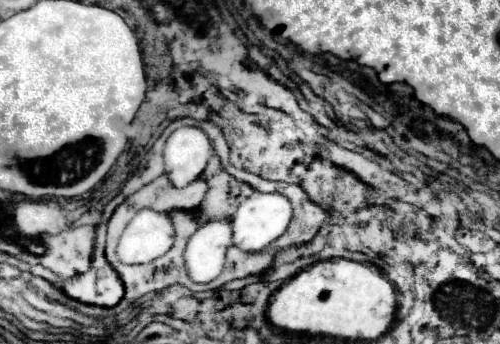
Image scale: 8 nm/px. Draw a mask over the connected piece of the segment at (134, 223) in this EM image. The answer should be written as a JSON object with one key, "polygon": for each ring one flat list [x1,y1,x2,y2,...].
{"polygon":[[141,209,125,227,117,257,123,263,151,263,171,249,173,235,173,223,167,213]]}

